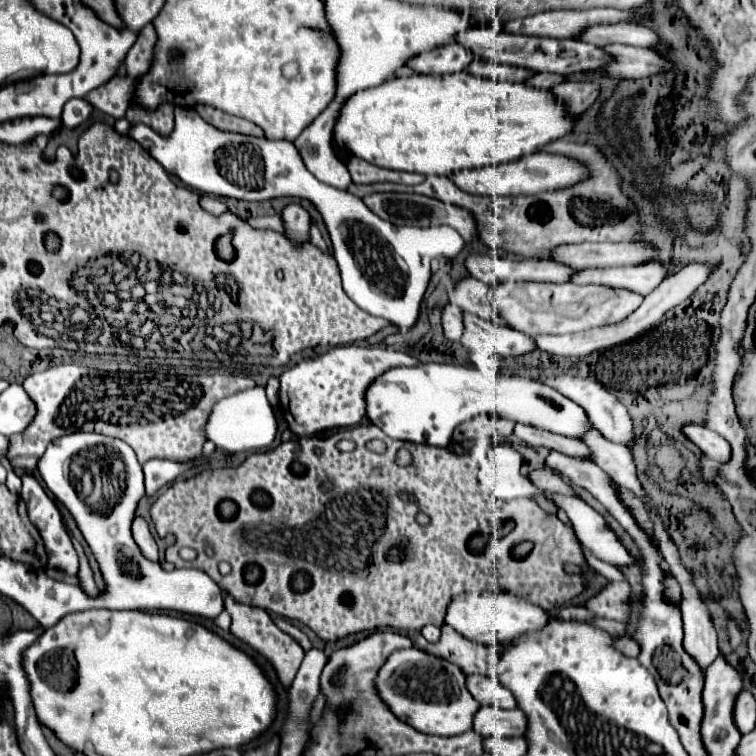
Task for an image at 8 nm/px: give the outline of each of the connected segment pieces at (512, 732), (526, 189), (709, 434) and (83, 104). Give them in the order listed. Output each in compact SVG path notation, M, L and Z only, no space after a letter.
M479 707L473 715L473 727L475 733L489 737L519 737L527 729L527 717L521 713L521 709L495 709L495 707Z
M533 153L507 165L487 165L487 169L463 169L463 173L451 173L449 179L455 181L455 185L467 193L505 197L519 193L541 193L543 189L565 189L567 185L581 181L585 173L587 171L579 165L579 161L571 161L549 153Z
M685 423L681 427L683 435L693 441L707 457L715 459L715 461L727 461L727 457L731 457L729 453L729 445L727 441L723 441L723 437L719 437L717 433L701 427L701 425L693 425L693 423Z
M69 99L65 103L65 107L63 107L61 121L63 121L65 127L73 129L73 127L81 125L91 115L91 111L93 111L93 107L87 101L83 101L83 99Z

